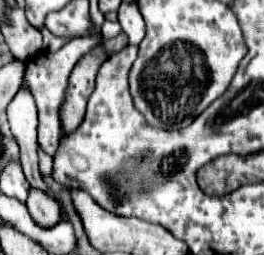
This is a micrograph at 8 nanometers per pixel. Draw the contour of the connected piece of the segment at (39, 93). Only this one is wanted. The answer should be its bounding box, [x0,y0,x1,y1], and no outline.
[24,33,128,155]

